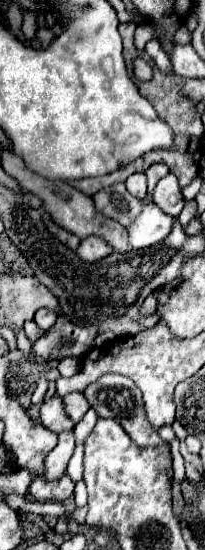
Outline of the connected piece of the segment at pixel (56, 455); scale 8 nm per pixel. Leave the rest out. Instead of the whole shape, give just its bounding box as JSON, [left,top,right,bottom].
[43,431,75,481]

